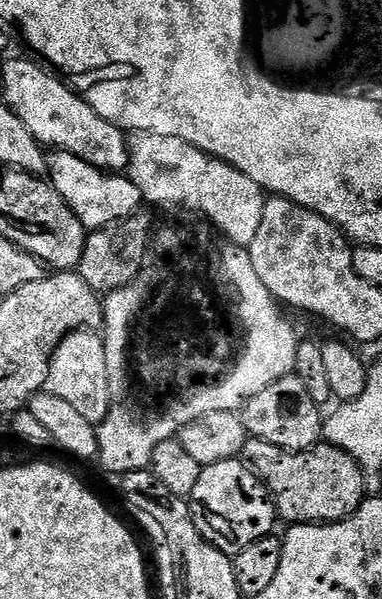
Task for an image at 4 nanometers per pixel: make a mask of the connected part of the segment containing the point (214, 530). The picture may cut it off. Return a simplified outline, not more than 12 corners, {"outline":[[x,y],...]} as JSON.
{"outline":[[239,458],[203,467],[189,505],[221,553],[276,529],[262,478]]}

